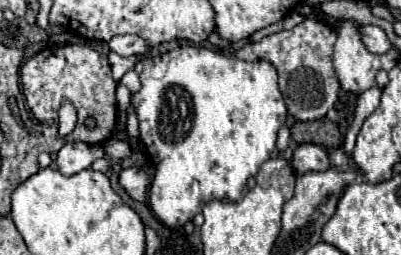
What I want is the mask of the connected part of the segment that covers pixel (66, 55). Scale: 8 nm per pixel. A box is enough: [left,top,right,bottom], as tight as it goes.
[21,45,117,145]

